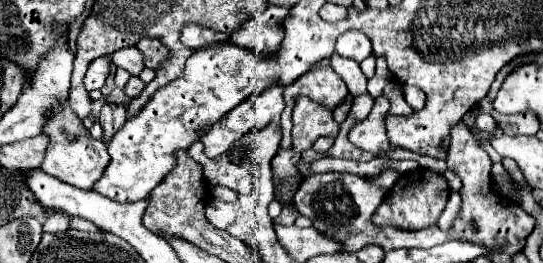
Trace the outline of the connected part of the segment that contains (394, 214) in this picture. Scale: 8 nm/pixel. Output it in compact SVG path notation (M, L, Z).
M427 168L401 174L396 184L387 194L387 204L380 204L372 216L372 222L378 226L395 226L403 230L421 230L431 224L437 224L445 204L447 204L447 180Z

